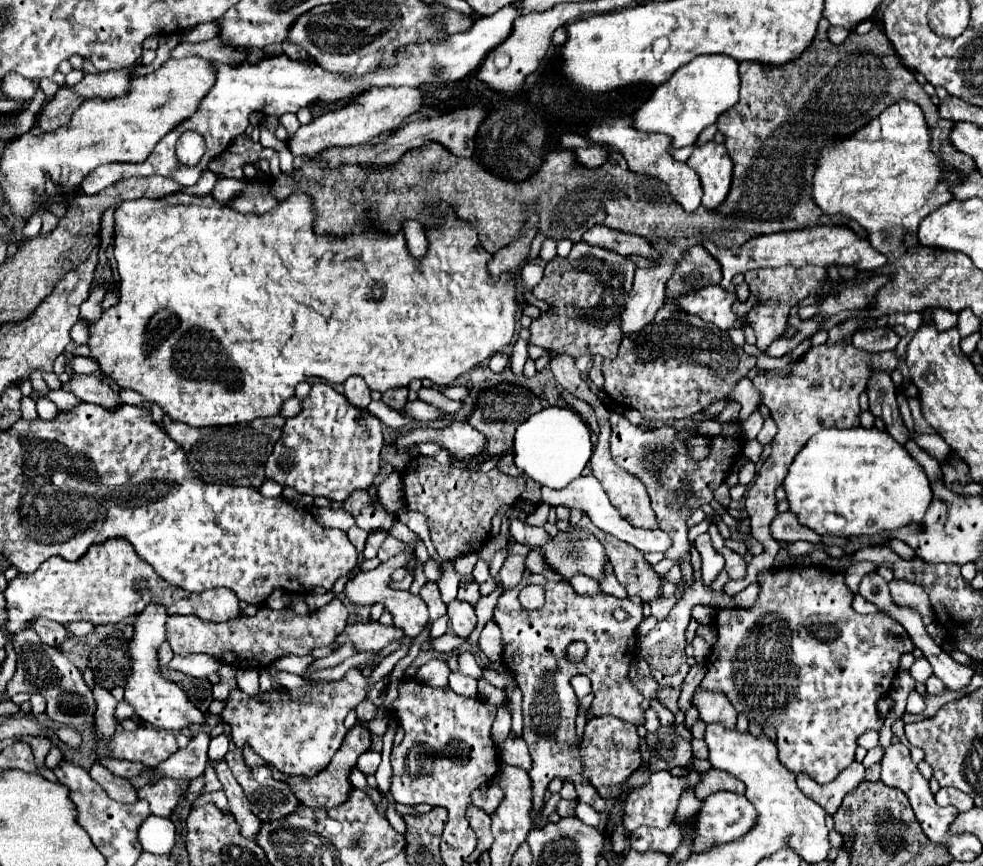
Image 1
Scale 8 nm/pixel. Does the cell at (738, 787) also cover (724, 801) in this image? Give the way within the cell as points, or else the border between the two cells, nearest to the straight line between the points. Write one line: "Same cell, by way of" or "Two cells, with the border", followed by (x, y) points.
Two cells, with the border (702, 802), (705, 802), (707, 798), (710, 798), (710, 795), (713, 795), (714, 793), (719, 793), (720, 791), (728, 791), (738, 795), (745, 795)

